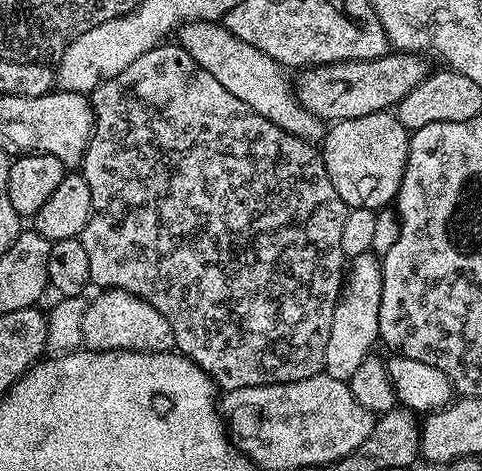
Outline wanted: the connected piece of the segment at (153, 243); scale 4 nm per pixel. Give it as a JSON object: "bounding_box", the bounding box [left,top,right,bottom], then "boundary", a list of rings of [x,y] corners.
{"bounding_box":[80,44,348,391],"boundary":[[[170,44],[157,45],[152,51],[140,55],[140,59],[136,59],[136,63],[128,63],[128,67],[124,67],[124,71],[120,71],[120,75],[105,81],[92,94],[94,134],[90,136],[90,142],[80,166],[82,178],[88,183],[88,191],[92,191],[92,207],[94,208],[80,238],[84,243],[84,251],[88,251],[91,282],[95,286],[98,284],[97,288],[102,291],[123,289],[140,299],[150,301],[152,307],[156,307],[156,311],[160,311],[160,315],[164,315],[164,319],[168,319],[168,327],[174,336],[177,352],[190,358],[191,361],[195,361],[210,376],[211,381],[219,390],[229,391],[240,387],[260,387],[261,385],[287,385],[293,381],[308,379],[312,375],[323,372],[326,368],[324,351],[328,351],[328,339],[332,335],[332,315],[344,280],[344,258],[340,247],[340,234],[344,231],[344,219],[348,212],[348,206],[344,203],[344,199],[340,199],[340,195],[336,195],[336,187],[332,187],[332,179],[328,179],[328,171],[322,161],[322,154],[311,142],[301,141],[296,135],[276,127],[276,123],[264,119],[264,115],[256,115],[256,111],[252,111],[252,107],[248,107],[248,103],[240,103],[240,99],[236,99],[236,95],[231,95],[218,80],[212,79],[212,75],[208,75],[208,71],[199,69],[197,63],[192,59],[192,55],[188,55],[188,51],[183,49],[181,44]]]}

